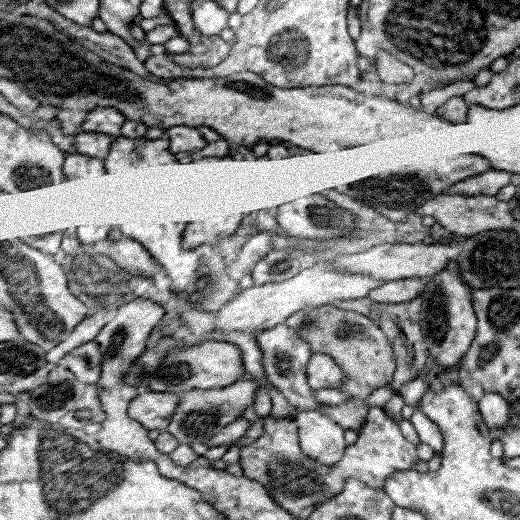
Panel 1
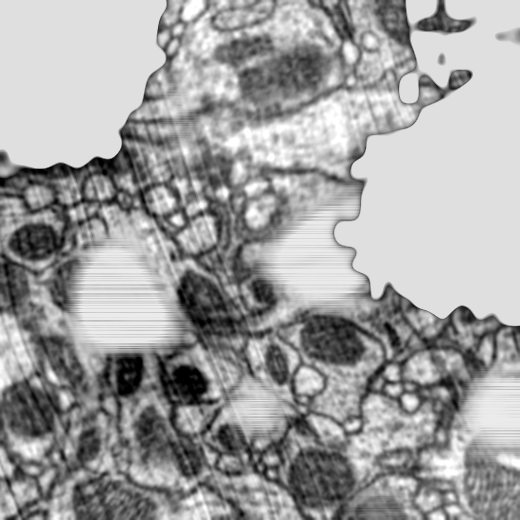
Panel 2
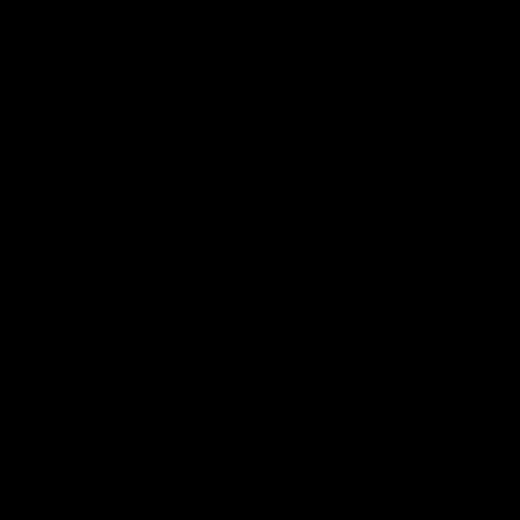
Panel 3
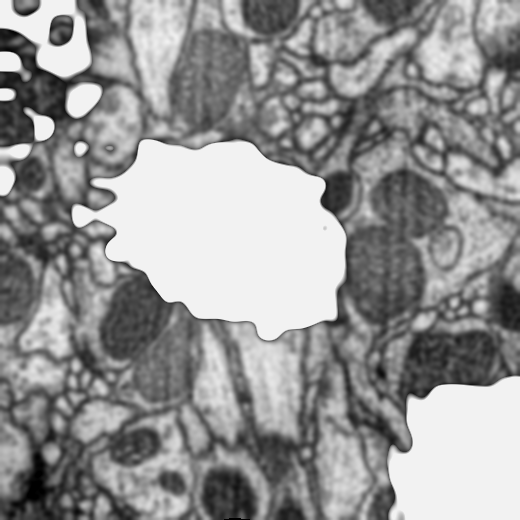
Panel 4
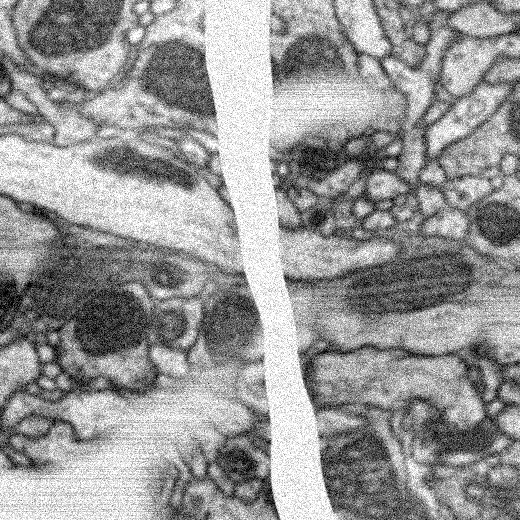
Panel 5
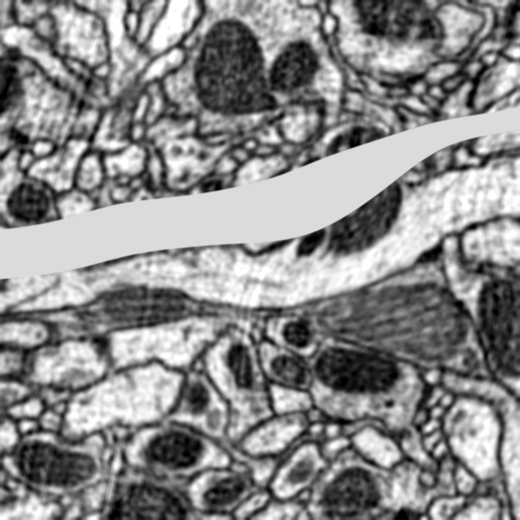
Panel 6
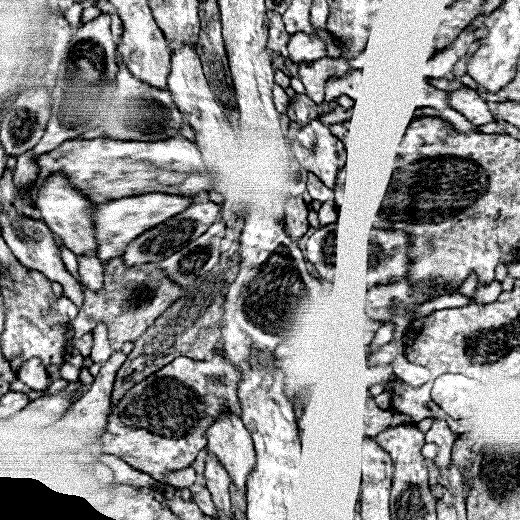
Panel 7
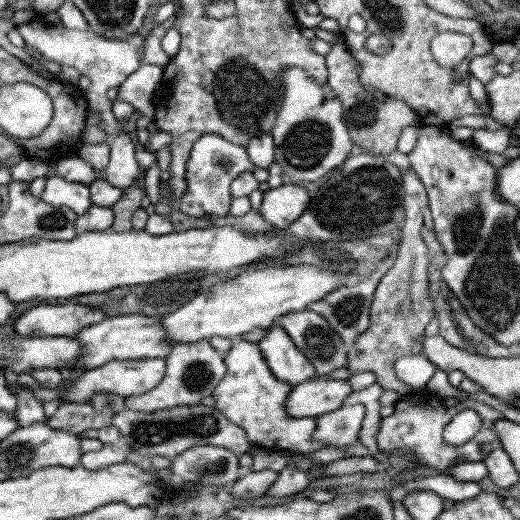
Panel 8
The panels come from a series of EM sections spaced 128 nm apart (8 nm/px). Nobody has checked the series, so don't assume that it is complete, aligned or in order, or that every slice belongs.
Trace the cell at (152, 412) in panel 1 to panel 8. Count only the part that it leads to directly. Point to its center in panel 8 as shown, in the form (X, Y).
(317, 397)

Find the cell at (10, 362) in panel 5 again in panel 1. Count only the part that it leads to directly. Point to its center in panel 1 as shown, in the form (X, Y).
(448, 321)

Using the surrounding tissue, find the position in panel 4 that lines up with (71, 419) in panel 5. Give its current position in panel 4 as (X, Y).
(43, 352)

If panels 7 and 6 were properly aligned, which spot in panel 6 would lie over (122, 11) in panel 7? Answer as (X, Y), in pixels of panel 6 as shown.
(102, 415)

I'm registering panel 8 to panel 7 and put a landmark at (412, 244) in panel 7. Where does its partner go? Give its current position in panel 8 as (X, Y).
(298, 105)

